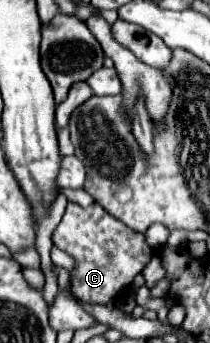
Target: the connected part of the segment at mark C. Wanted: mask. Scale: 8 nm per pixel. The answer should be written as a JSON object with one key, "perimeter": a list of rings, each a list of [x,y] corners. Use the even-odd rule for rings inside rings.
{"perimeter":[[[68,203],[60,225],[54,231],[54,245],[66,251],[74,259],[72,269],[72,293],[82,301],[106,305],[116,295],[126,295],[132,279],[154,257],[154,249],[146,243],[144,233],[136,233],[122,221],[108,215],[98,203],[80,207]]]}

